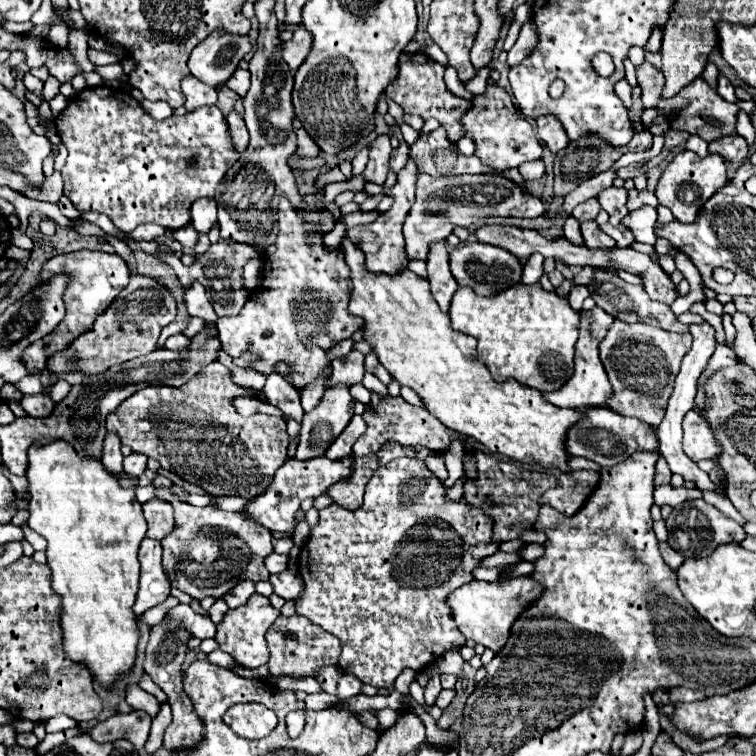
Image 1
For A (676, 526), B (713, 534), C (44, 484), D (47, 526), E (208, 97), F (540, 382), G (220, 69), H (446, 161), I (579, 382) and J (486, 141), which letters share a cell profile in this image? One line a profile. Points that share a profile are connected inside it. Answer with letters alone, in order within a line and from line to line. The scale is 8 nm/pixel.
A B
C D
E
F
G
H
I
J

